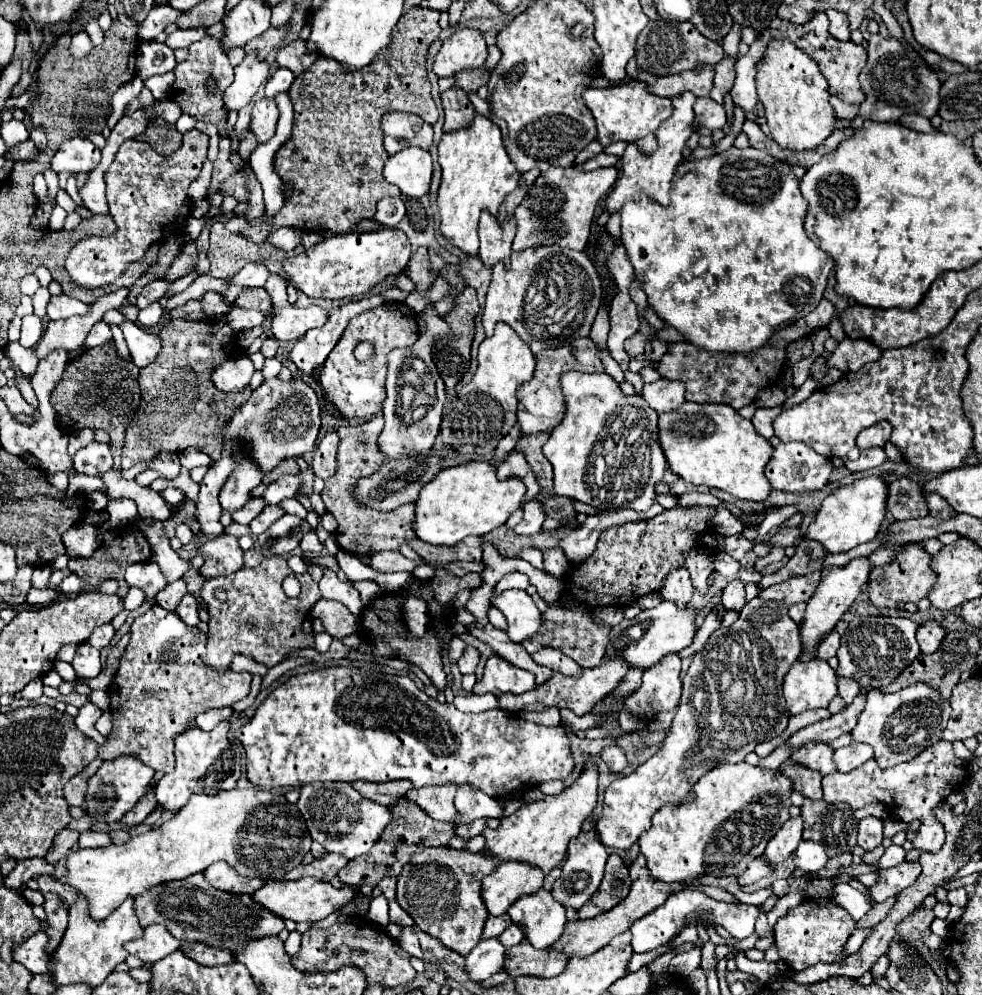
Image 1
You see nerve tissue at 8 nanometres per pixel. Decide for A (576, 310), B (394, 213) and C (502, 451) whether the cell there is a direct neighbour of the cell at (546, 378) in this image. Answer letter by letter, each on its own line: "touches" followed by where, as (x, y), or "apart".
A: touches (561, 346)
B: apart
C: touches (520, 428)

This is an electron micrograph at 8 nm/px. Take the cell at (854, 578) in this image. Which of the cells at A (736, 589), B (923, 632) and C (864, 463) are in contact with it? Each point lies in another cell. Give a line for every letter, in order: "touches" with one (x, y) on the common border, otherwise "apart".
A: apart
B: apart
C: apart

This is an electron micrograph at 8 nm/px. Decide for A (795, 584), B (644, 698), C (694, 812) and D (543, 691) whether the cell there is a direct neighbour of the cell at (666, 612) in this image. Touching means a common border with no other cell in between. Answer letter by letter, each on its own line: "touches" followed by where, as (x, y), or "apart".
A: apart
B: touches (661, 660)
C: apart
D: touches (619, 657)

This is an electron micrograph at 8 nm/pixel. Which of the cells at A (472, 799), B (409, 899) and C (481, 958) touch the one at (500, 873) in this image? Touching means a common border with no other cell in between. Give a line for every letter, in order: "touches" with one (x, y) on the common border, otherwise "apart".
A: apart
B: touches (480, 888)
C: apart

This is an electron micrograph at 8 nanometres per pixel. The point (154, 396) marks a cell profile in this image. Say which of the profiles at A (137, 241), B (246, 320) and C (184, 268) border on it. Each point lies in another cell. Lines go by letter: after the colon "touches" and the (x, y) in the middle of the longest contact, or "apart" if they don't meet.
A: apart
B: touches (232, 328)
C: apart

